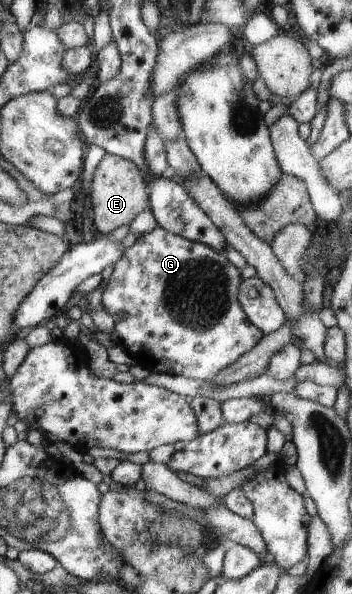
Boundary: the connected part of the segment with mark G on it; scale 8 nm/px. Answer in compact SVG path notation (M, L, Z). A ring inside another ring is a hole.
M157 225L146 234L140 235L134 245L126 247L121 259L114 263L114 271L109 278L109 283L102 290L102 306L109 315L117 319L114 333L119 337L118 341L123 348L134 359L135 365L141 365L151 372L211 382L219 371L237 361L246 351L255 347L255 344L259 343L259 340L264 336L260 329L248 321L241 304L238 302L238 287L242 279L241 269L231 264L223 251L213 249L201 242L185 239L183 236L171 233Z

